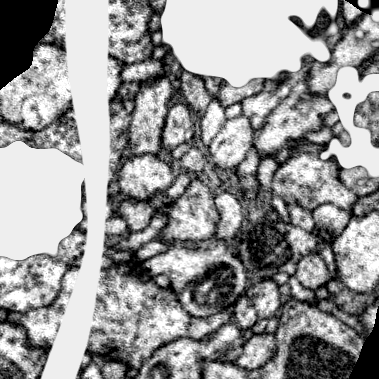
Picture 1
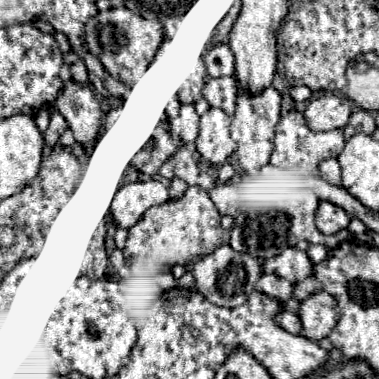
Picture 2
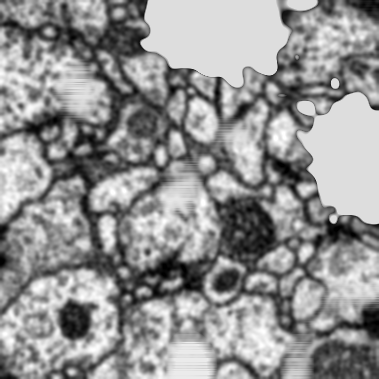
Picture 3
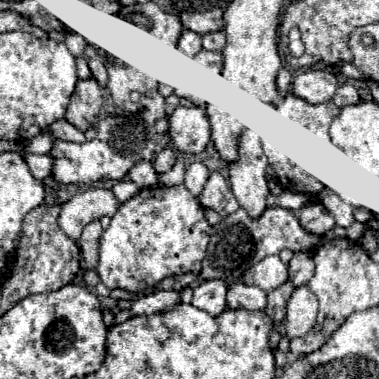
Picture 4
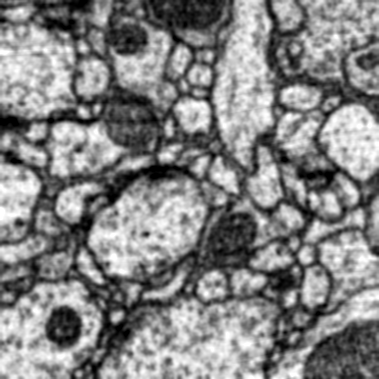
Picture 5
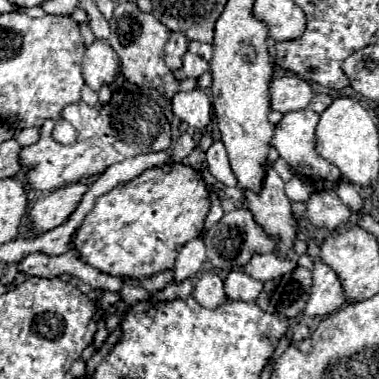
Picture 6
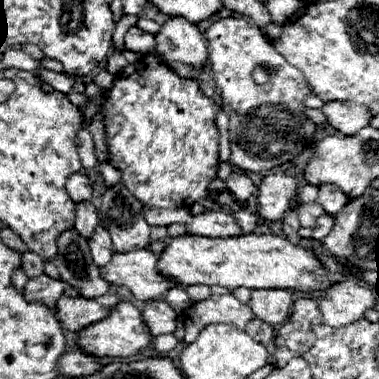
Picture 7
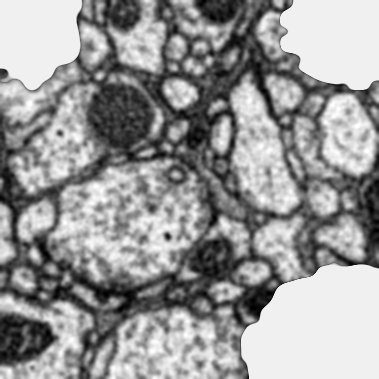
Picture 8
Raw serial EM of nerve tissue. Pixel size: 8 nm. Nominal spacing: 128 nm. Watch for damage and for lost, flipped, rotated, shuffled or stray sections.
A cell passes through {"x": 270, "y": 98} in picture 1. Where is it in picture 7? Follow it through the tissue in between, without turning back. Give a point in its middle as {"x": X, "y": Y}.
{"x": 308, "y": 213}

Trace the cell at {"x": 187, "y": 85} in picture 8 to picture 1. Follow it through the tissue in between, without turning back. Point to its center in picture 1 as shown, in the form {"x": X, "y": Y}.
{"x": 227, "y": 150}

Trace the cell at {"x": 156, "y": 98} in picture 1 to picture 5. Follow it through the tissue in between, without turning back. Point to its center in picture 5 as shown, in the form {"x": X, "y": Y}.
{"x": 95, "y": 76}

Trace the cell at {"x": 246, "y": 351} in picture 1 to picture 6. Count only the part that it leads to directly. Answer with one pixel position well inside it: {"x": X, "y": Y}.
{"x": 327, "y": 298}

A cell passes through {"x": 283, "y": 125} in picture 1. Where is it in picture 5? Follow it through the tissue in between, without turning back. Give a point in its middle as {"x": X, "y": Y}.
{"x": 265, "y": 189}

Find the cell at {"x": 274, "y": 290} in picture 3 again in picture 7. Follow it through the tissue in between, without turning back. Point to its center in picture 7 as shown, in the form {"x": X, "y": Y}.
{"x": 86, "y": 216}

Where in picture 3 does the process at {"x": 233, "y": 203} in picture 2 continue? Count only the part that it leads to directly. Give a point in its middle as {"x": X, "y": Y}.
{"x": 225, "y": 188}

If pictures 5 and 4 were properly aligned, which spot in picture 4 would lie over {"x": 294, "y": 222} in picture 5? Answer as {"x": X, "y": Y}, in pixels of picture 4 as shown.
{"x": 287, "y": 235}

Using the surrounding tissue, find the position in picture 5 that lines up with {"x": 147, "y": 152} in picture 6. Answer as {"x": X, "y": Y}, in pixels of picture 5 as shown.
{"x": 132, "y": 152}

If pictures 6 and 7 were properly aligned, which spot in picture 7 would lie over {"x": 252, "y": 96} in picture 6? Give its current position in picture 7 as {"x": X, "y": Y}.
{"x": 270, "y": 274}

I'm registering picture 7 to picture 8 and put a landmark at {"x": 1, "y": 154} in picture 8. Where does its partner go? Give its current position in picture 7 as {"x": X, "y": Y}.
{"x": 255, "y": 8}

